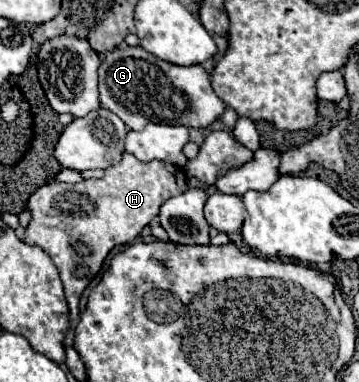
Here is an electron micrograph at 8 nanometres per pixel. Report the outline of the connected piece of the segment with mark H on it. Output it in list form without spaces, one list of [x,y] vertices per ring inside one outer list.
[[[125,153],[121,163],[105,171],[103,179],[85,179],[75,185],[51,181],[29,197],[31,221],[25,231],[25,243],[37,245],[49,253],[59,269],[71,311],[71,327],[65,335],[65,347],[73,345],[75,327],[79,323],[79,297],[89,281],[99,273],[107,253],[115,245],[133,243],[141,229],[159,215],[159,207],[183,191],[187,191],[187,177],[181,167],[157,159],[143,163]]]

